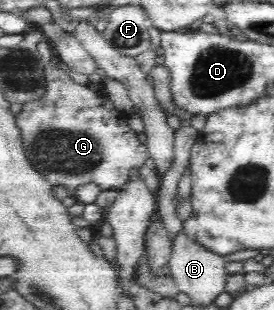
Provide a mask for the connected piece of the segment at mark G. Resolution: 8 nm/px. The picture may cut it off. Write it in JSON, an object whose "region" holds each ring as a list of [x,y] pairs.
{"region":[[[46,38],[37,42],[37,51],[44,64],[45,92],[32,101],[31,105],[23,104],[23,110],[16,116],[16,126],[20,131],[27,159],[37,172],[43,173],[51,186],[63,184],[71,193],[88,182],[95,182],[101,190],[118,190],[137,174],[138,168],[149,158],[148,148],[139,141],[137,133],[128,124],[130,114],[115,109],[105,94],[91,91],[87,85],[79,85],[79,80],[73,80],[65,71],[53,67],[52,50]]]}

